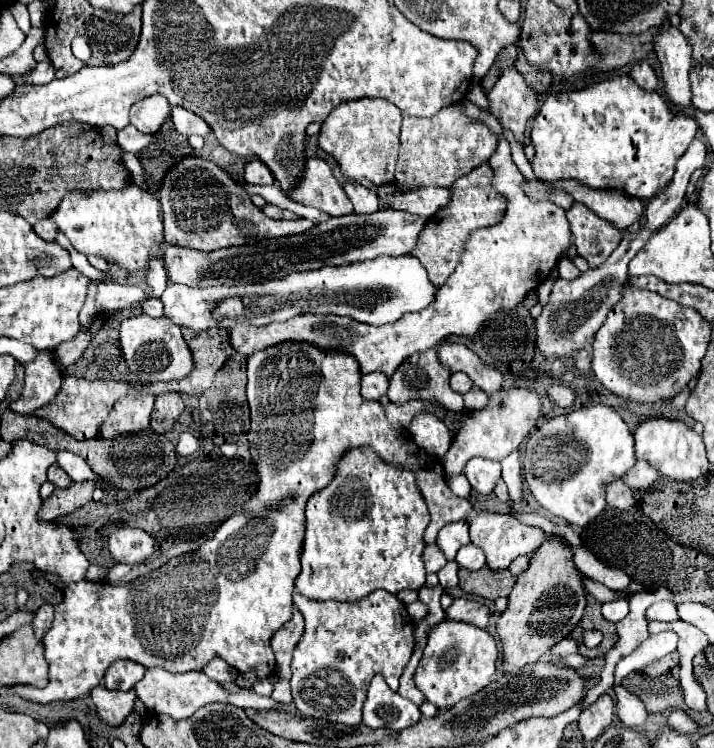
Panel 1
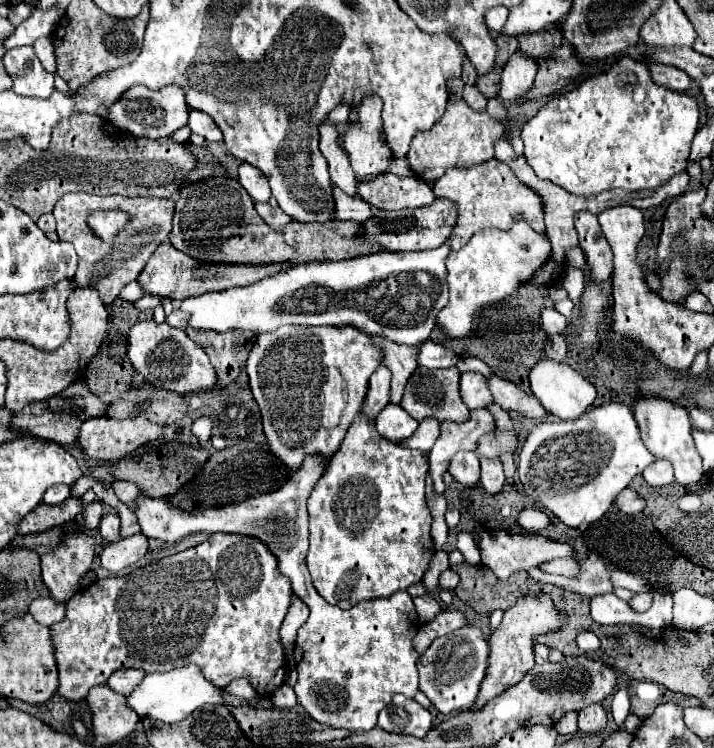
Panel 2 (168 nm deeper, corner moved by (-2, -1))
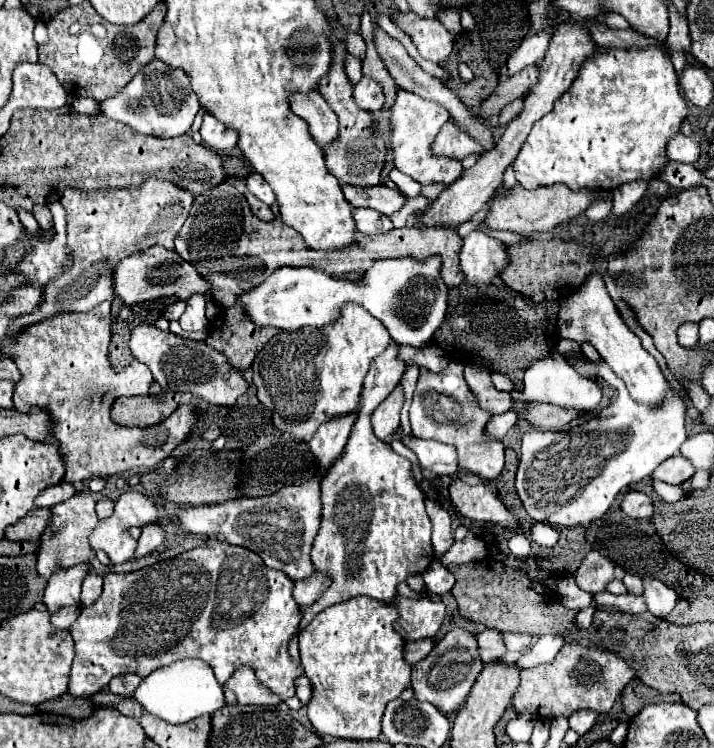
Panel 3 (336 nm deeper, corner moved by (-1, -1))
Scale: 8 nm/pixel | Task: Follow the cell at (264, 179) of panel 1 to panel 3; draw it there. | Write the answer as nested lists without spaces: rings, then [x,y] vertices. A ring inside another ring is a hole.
[[[258,172],[248,174],[248,178],[246,178],[246,188],[248,188],[248,192],[252,192],[258,200],[266,202],[268,206],[272,206],[272,204],[276,202],[276,196],[274,196],[272,188],[268,186],[268,182],[266,182]]]

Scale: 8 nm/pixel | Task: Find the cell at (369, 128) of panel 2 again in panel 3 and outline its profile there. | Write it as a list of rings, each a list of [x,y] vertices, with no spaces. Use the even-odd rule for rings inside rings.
[[[362,76],[362,80],[354,86],[354,100],[356,100],[358,108],[364,108],[366,112],[376,112],[384,104],[382,86],[378,82]]]

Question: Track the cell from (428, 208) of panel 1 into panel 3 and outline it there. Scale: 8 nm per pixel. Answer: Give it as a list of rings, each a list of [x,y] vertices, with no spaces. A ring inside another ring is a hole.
[[[386,184],[368,186],[368,188],[356,188],[356,186],[342,186],[344,198],[350,202],[350,206],[368,206],[384,216],[392,216],[406,204],[406,194],[400,188],[390,188]]]

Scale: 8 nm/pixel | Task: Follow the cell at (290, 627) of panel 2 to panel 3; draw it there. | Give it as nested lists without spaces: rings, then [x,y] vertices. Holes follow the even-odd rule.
[[[314,572],[306,580],[296,582],[296,586],[294,586],[294,600],[296,600],[298,608],[302,612],[306,612],[306,608],[312,606],[324,594],[324,590],[328,588],[328,584],[330,584],[330,578],[324,576],[324,574],[320,576],[318,572]]]

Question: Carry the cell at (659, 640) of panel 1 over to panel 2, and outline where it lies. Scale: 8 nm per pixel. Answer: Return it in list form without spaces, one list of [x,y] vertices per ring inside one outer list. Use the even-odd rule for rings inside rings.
[[[619,684],[617,692],[613,694],[611,714],[613,714],[615,724],[617,724],[619,728],[623,728],[625,718],[627,718],[627,714],[629,714],[629,694],[627,694],[627,690],[623,690],[623,684]]]

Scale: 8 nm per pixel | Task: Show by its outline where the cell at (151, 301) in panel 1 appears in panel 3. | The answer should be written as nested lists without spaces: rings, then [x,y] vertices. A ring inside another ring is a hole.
[[[192,296],[186,302],[186,312],[180,316],[180,326],[186,332],[196,332],[196,330],[206,330],[208,318],[204,314],[206,310],[206,298],[204,296]]]

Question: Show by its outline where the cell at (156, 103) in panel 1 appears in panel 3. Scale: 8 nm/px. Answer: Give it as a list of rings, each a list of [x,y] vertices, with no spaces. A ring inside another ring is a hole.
[[[152,60],[116,96],[100,102],[100,110],[104,116],[126,124],[140,134],[176,138],[190,130],[194,116],[200,110],[200,104],[190,88],[188,76],[182,70],[170,68],[160,60]]]

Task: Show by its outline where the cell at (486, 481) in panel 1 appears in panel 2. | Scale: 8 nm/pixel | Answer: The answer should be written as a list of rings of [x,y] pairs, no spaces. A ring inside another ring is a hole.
[[[457,452],[447,466],[447,472],[455,482],[463,486],[479,484],[479,458],[475,452]]]

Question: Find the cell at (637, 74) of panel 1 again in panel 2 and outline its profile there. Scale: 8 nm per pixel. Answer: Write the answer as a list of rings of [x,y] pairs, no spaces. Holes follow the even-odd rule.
[[[649,64],[651,76],[659,86],[673,88],[677,92],[689,92],[691,90],[691,78],[687,72],[675,68],[675,66],[665,66],[665,64]]]

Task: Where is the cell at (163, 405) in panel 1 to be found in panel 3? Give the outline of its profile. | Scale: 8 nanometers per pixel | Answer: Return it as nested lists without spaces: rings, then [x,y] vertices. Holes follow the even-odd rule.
[[[152,384],[144,396],[120,398],[120,404],[112,404],[112,420],[120,426],[154,426],[166,420],[180,404],[178,392],[162,390],[160,384]]]

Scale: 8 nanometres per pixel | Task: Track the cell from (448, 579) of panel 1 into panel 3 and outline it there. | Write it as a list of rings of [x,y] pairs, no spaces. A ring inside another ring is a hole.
[[[432,562],[432,564],[428,566],[428,570],[422,574],[422,578],[424,578],[426,590],[428,590],[430,594],[442,596],[442,594],[450,592],[452,586],[454,586],[454,576],[452,576],[452,572],[450,572],[448,568],[440,566],[438,562]]]

